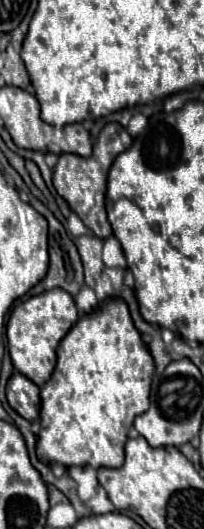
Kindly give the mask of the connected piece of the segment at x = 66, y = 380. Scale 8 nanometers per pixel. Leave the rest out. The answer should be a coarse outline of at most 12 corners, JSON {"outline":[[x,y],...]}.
{"outline":[[124,299],[42,387],[38,457],[120,467],[154,359]]}

